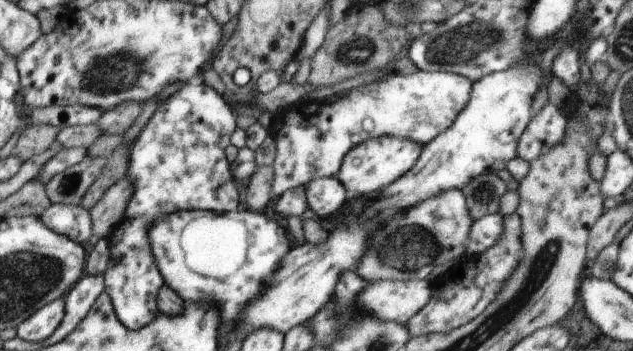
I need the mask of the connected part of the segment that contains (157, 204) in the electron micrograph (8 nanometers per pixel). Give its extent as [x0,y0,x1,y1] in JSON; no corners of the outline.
[103,82,239,329]

